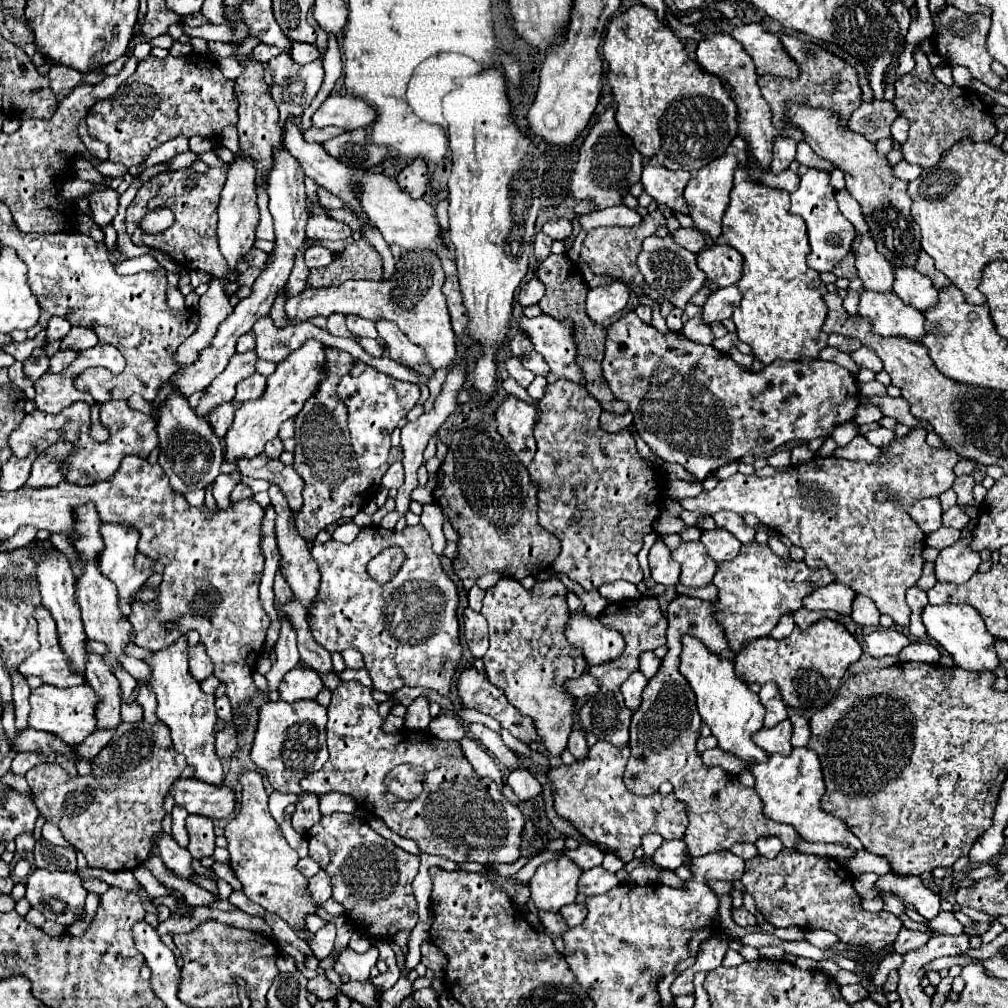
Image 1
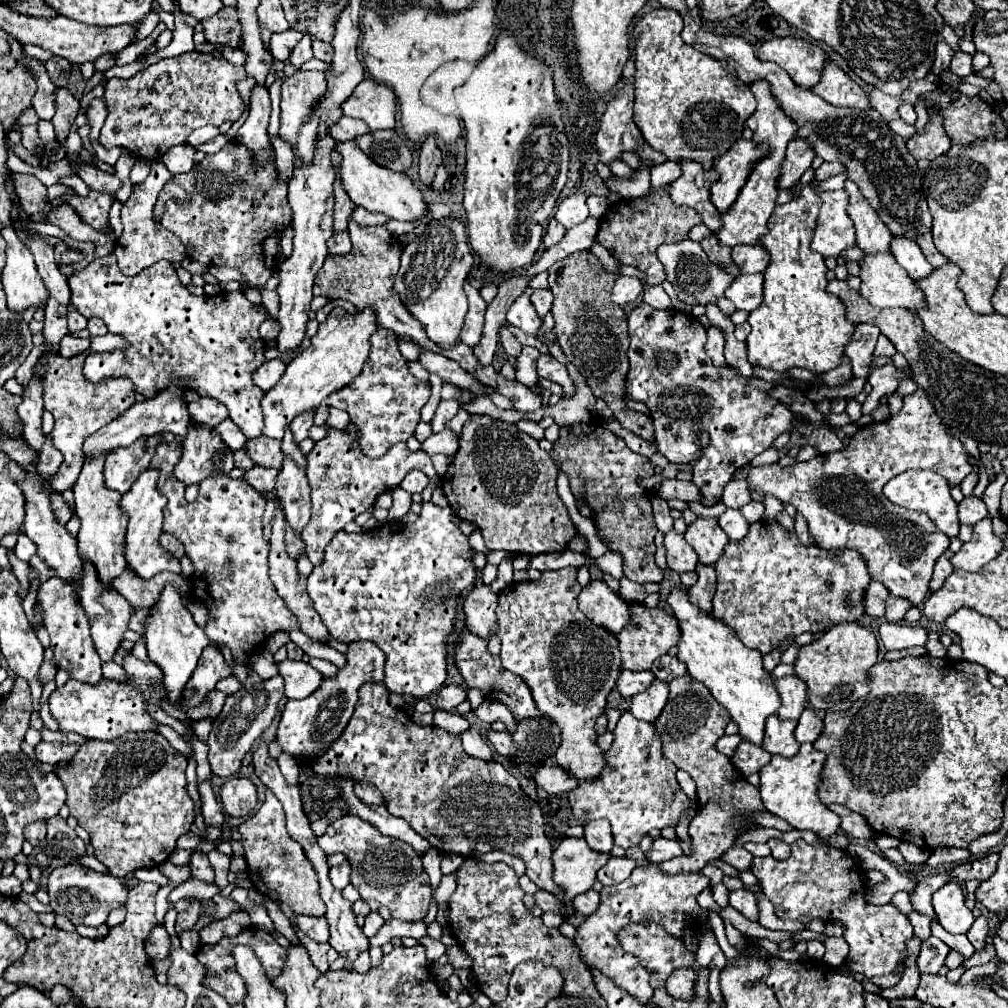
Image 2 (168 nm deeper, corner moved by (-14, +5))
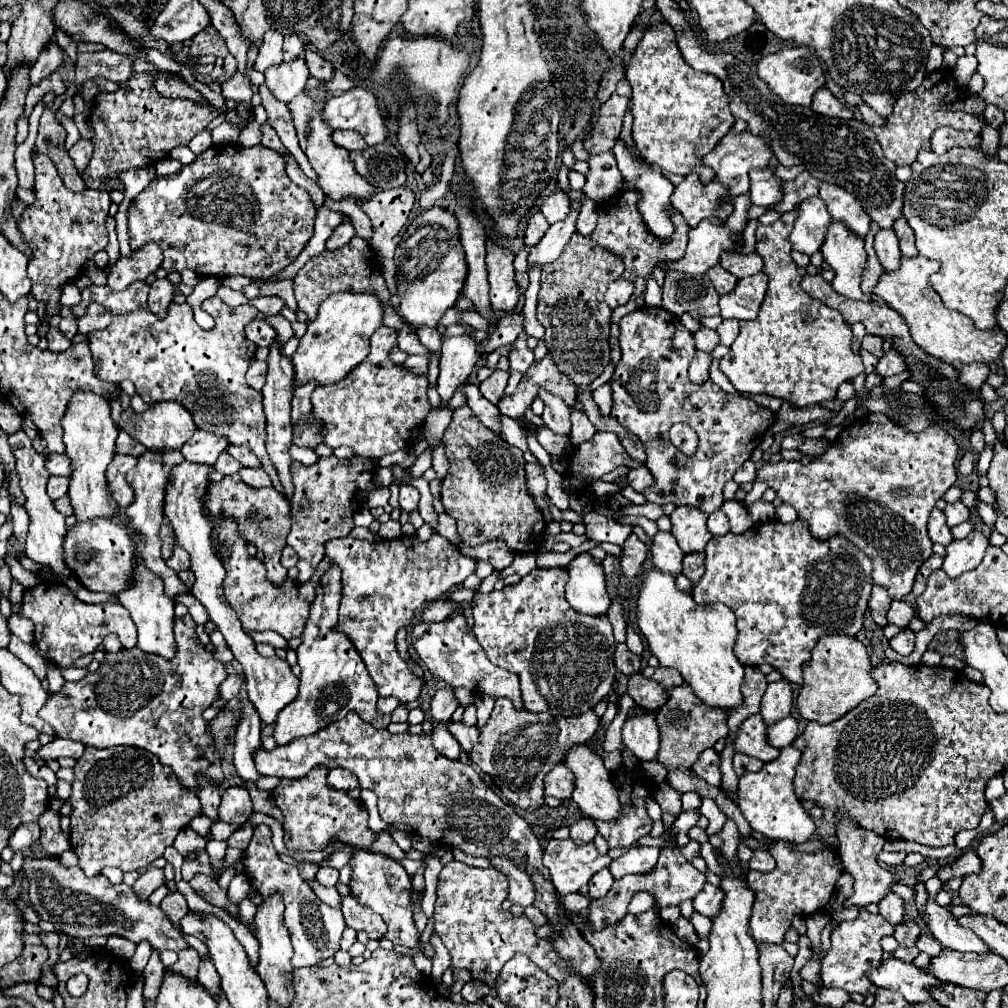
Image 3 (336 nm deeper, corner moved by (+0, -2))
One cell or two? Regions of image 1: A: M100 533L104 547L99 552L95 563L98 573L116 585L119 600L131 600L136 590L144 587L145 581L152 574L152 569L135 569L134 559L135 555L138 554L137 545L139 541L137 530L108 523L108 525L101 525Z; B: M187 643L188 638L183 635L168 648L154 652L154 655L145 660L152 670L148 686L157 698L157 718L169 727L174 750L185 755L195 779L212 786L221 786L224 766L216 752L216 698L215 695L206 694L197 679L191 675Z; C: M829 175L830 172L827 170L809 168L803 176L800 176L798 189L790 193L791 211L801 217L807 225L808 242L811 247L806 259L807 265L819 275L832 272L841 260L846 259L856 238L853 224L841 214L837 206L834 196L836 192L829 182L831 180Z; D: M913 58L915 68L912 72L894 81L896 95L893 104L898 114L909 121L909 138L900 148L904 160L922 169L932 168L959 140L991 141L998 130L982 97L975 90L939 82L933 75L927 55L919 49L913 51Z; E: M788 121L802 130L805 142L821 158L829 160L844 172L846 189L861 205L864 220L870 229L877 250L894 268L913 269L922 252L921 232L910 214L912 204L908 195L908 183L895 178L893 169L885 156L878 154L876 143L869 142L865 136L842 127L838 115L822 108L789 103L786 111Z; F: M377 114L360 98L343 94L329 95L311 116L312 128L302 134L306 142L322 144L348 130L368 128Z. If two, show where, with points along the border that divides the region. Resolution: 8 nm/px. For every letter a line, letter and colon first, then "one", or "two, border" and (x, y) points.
A: one
B: one
C: one
D: one
E: one
F: two, border (313, 127), (331, 125), (346, 130)

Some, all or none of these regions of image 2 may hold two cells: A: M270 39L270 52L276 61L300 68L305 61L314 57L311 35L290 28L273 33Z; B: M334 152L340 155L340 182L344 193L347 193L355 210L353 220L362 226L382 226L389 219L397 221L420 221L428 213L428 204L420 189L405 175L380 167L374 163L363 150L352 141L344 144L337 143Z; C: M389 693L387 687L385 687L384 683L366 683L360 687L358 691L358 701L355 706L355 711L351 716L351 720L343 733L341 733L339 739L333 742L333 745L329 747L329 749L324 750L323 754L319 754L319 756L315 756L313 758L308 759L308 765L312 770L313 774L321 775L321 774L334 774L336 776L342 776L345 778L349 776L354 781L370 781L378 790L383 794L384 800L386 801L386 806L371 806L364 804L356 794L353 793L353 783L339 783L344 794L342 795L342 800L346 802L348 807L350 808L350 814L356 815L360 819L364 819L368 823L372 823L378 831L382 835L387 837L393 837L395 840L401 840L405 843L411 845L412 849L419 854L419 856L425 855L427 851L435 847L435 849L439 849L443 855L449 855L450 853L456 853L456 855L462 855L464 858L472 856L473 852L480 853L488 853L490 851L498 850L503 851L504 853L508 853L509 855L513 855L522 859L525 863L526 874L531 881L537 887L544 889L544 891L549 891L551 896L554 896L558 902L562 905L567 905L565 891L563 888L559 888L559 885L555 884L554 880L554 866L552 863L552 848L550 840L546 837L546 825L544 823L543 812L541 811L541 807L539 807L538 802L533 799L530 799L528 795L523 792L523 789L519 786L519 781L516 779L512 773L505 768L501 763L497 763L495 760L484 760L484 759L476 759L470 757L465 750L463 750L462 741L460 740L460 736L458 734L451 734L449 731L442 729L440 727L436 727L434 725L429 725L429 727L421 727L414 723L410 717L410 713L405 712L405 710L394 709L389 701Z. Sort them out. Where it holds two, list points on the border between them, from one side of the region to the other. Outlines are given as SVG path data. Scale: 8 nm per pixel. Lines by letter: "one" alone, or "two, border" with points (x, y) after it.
A: two, border (303, 33), (292, 48), (287, 62)
B: two, border (356, 206), (359, 205), (372, 211), (383, 212), (390, 218)
C: two, border (386, 806), (386, 810), (392, 816), (402, 818), (431, 847)

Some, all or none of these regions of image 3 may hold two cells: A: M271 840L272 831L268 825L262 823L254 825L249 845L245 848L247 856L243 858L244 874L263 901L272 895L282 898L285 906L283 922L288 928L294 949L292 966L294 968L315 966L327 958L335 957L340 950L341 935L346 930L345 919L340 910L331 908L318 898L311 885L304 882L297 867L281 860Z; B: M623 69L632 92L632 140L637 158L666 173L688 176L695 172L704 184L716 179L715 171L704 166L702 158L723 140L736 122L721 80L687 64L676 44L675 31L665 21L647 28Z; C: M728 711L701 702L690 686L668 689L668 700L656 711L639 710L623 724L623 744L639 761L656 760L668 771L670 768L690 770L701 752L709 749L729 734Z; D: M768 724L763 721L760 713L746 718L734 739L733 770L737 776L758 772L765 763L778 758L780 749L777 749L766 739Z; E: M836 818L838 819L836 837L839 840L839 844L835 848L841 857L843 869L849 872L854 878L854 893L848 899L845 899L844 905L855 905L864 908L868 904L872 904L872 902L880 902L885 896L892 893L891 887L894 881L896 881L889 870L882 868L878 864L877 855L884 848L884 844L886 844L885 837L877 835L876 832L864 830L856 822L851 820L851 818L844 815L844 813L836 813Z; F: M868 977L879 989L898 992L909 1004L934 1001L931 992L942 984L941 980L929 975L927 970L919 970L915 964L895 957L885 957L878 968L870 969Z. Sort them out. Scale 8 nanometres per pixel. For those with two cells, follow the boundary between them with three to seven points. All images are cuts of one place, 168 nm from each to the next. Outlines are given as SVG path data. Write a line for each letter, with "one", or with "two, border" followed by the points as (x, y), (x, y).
A: one
B: one
C: two, border (656, 711), (655, 722), (659, 732), (659, 747), (656, 759)
D: two, border (736, 753), (740, 752), (757, 757), (765, 762)
E: one
F: one

